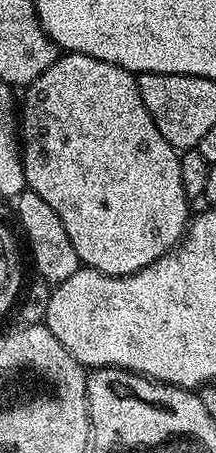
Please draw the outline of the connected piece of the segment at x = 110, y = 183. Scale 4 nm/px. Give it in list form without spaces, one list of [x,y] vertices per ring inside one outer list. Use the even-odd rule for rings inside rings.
[[[64,53],[56,58],[53,65],[45,68],[37,80],[22,91],[21,98],[21,151],[23,156],[24,174],[27,181],[26,189],[37,192],[57,216],[61,216],[61,224],[65,224],[65,232],[69,232],[69,240],[73,240],[73,248],[77,248],[77,256],[84,267],[100,270],[103,274],[132,274],[165,256],[168,250],[174,250],[183,235],[187,233],[189,199],[181,184],[180,151],[173,149],[169,140],[157,132],[157,124],[153,124],[153,116],[145,108],[141,100],[141,92],[136,75],[132,71],[121,68],[117,64],[109,64],[105,60],[97,60],[84,54]]]

